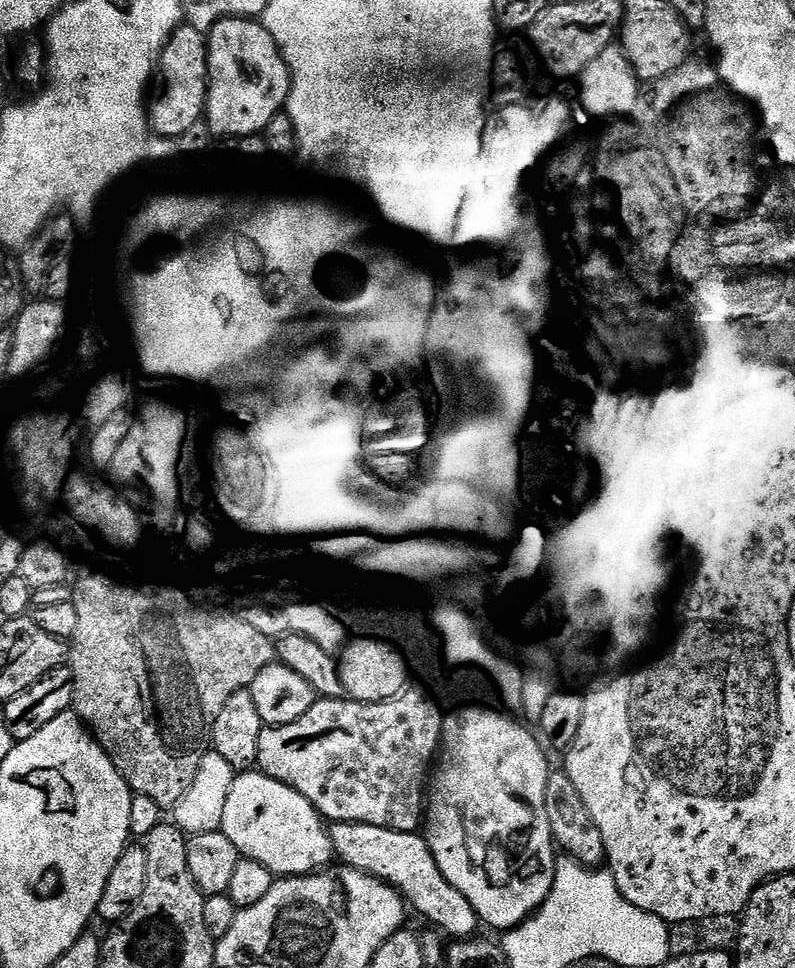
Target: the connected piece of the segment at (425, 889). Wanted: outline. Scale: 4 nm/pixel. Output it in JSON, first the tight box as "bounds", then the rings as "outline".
{"bounds":[330,824,482,942],"outline":[[[332,824],[330,828],[332,850],[345,869],[373,876],[381,884],[388,884],[404,897],[407,907],[425,916],[436,928],[441,928],[451,939],[463,942],[477,935],[476,927],[482,921],[474,906],[438,870],[434,854],[428,849],[423,835],[410,832],[391,832],[385,828],[371,828],[365,824]]]}

